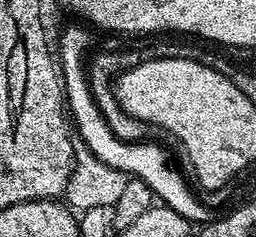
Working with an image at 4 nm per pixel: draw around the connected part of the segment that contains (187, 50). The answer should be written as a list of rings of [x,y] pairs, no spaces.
[[[156,42],[148,46],[134,48],[132,50],[116,50],[114,52],[100,52],[89,59],[86,74],[88,77],[89,89],[93,96],[95,104],[98,106],[104,120],[108,124],[108,128],[114,136],[124,142],[159,142],[167,147],[172,148],[175,159],[183,162],[182,168],[185,173],[192,173],[193,164],[188,160],[189,152],[186,146],[181,141],[176,140],[176,137],[169,129],[164,126],[154,124],[153,122],[142,121],[140,118],[130,116],[124,109],[121,108],[120,102],[115,96],[115,80],[120,77],[125,69],[137,67],[140,63],[149,63],[150,60],[160,59],[188,59],[194,60],[200,64],[206,64],[207,67],[214,68],[215,71],[220,71],[223,74],[229,75],[232,70],[229,65],[220,55],[214,54],[196,44],[186,44],[184,42]]]

